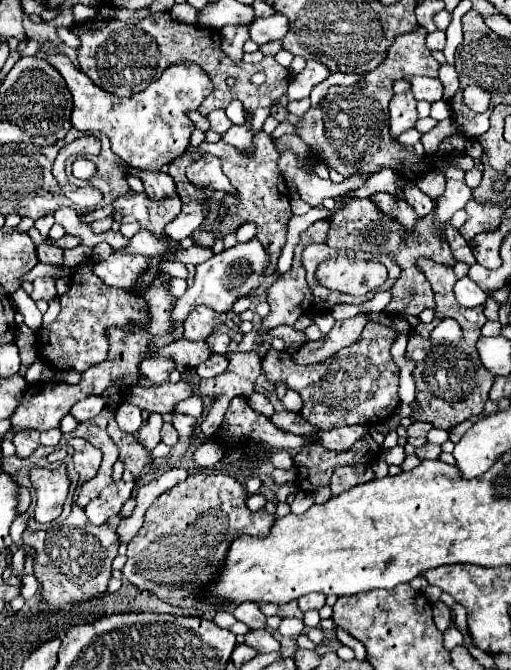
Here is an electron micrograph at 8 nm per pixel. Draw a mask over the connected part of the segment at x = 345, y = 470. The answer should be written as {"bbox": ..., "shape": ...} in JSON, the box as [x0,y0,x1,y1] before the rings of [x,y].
{"bbox":[330,464,374,496],"shape":[[[364,464],[342,466],[342,468],[336,468],[332,482],[330,482],[330,488],[332,488],[332,494],[338,496],[338,494],[346,492],[348,488],[358,486],[362,482],[368,482],[372,478],[374,478],[374,472],[370,470],[370,466],[364,466]]]}

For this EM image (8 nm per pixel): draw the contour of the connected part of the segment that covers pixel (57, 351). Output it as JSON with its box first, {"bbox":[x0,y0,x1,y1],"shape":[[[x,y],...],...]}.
{"bbox":[38,258,148,372],"shape":[[[84,258],[76,268],[74,276],[70,278],[70,290],[60,296],[62,310],[52,326],[42,328],[38,332],[38,342],[50,346],[50,366],[58,370],[76,370],[84,372],[86,368],[98,364],[108,354],[108,340],[106,328],[116,326],[124,328],[132,324],[144,328],[148,324],[148,304],[144,298],[134,296],[128,290],[106,286],[94,272],[94,258]]]}

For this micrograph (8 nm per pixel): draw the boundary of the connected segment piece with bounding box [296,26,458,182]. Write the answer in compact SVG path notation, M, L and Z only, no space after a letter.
M418 26L412 32L406 32L394 40L388 48L386 60L372 72L366 72L360 82L352 86L330 86L328 94L316 108L310 108L296 132L304 142L310 142L324 152L326 162L340 174L356 174L358 170L378 172L382 168L392 168L398 174L404 174L404 180L416 182L426 172L448 166L458 152L452 154L434 154L434 156L416 156L412 146L402 146L396 138L390 136L388 128L388 102L392 100L392 82L394 78L412 78L414 74L426 74L428 78L438 76L440 64L430 56L426 46L426 30Z

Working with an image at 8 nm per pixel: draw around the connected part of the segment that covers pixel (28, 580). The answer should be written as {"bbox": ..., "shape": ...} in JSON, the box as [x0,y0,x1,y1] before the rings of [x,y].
{"bbox":[20,574,38,600],"shape":[[[26,574],[22,576],[22,584],[20,584],[20,596],[24,600],[28,600],[36,594],[36,588],[38,588],[38,580],[34,578],[34,574]]]}

